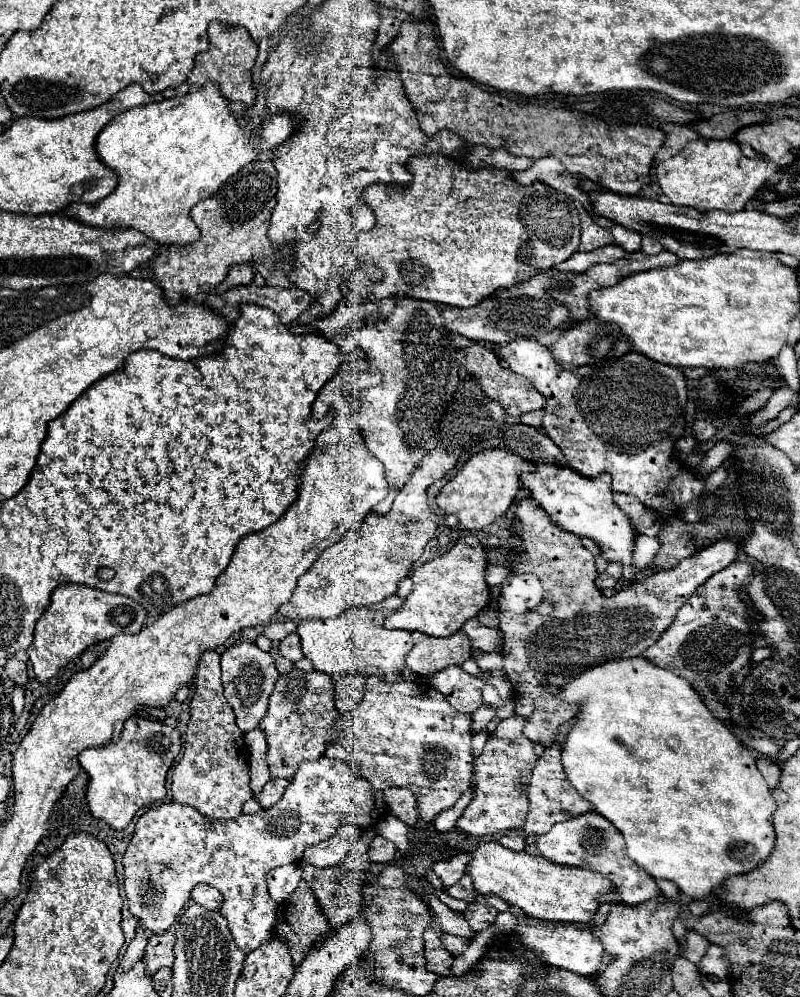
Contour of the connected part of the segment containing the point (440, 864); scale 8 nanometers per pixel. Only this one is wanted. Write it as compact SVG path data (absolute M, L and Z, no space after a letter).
M465 854L463 856L455 856L451 860L437 860L433 864L433 870L435 874L439 874L441 882L443 882L443 888L447 890L449 886L457 884L465 872Z

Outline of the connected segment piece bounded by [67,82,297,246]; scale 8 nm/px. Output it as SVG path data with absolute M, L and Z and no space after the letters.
M207 82L199 90L187 92L183 96L125 110L123 114L117 114L97 138L97 154L109 168L119 174L119 186L113 194L93 206L85 202L69 206L67 214L83 224L97 228L135 228L165 246L195 242L201 236L199 228L189 216L195 202L215 194L221 184L227 182L227 178L237 174L245 164L257 160L259 154L283 144L295 132L295 128L295 116L291 116L289 112L277 112L271 118L261 118L261 124L257 124L247 134L245 118L237 118L231 112L229 100L223 98L217 82Z

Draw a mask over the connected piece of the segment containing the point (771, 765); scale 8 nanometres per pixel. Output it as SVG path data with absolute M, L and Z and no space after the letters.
M759 758L759 760L757 760L757 768L759 768L759 772L763 774L767 786L773 790L773 788L779 784L781 768L779 768L773 760L767 760L767 758Z

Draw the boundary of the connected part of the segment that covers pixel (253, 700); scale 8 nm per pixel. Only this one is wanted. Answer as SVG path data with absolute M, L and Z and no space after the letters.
M239 642L239 644L233 644L231 648L227 648L221 656L221 670L223 670L225 698L235 712L235 718L237 718L235 722L237 722L239 730L245 734L245 732L257 728L257 724L265 716L267 704L269 704L267 700L275 686L275 680L279 678L279 672L271 654L259 650L257 644L253 644L253 642Z

